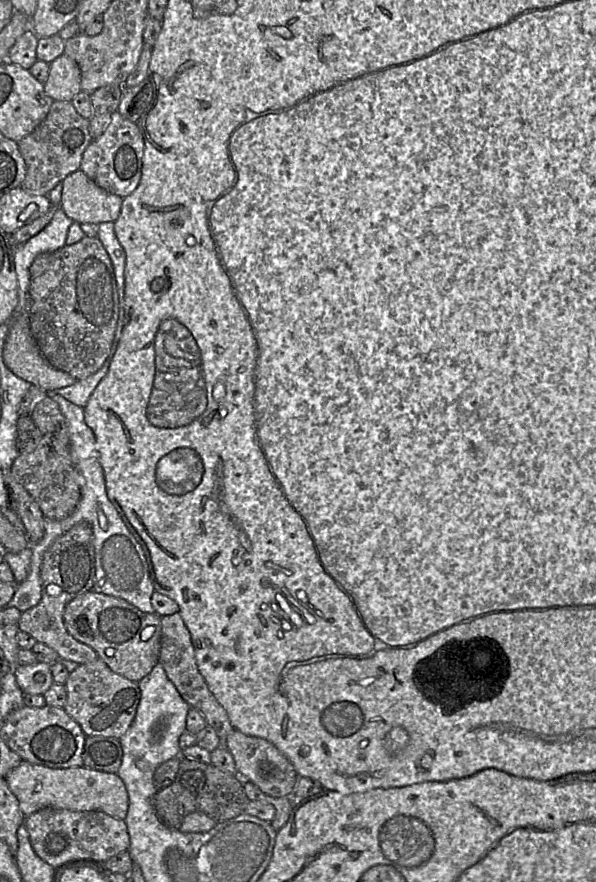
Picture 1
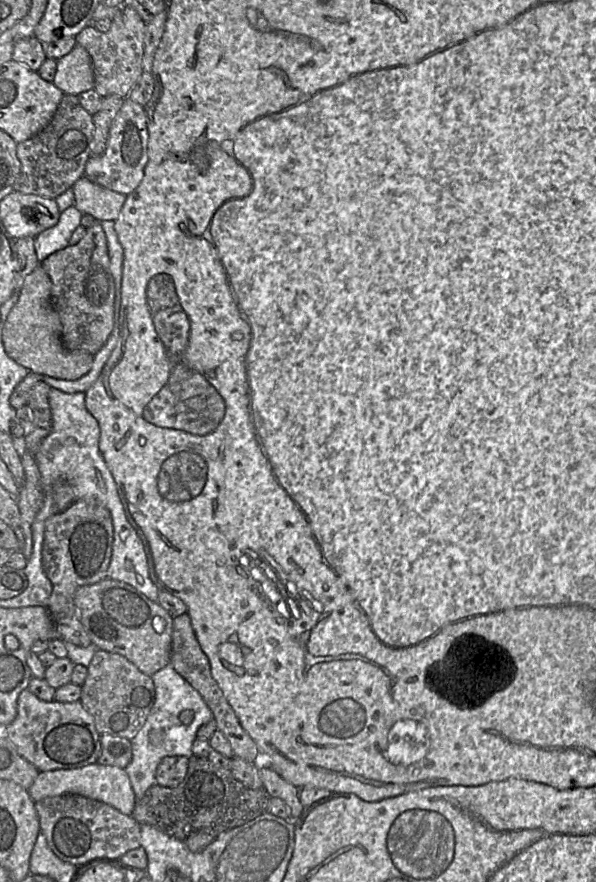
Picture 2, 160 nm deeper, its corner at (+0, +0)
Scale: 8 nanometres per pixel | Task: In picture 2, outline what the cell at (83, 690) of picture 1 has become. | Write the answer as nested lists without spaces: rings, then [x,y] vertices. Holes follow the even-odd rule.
[[[101,649],[95,652],[87,668],[80,702],[93,717],[97,731],[100,735],[111,734],[133,739],[144,726],[155,703],[152,677],[141,672],[124,656]]]

